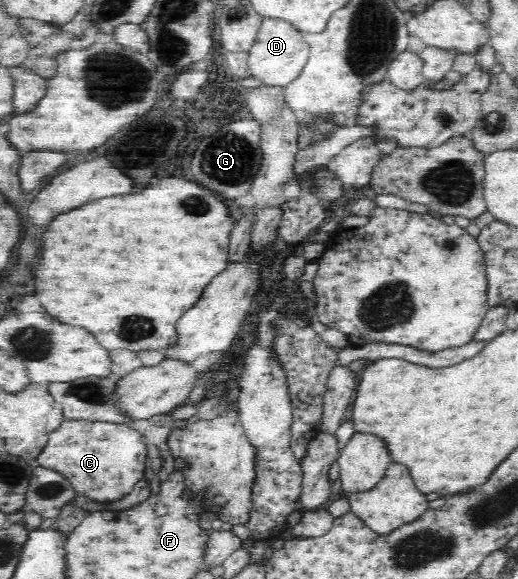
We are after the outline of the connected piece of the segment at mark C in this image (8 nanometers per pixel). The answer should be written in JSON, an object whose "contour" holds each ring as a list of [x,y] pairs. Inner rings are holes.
{"contour":[[[73,419],[63,420],[59,429],[49,433],[37,459],[40,467],[65,477],[76,495],[111,501],[129,493],[144,478],[146,455],[147,445],[141,433],[127,424]]]}

